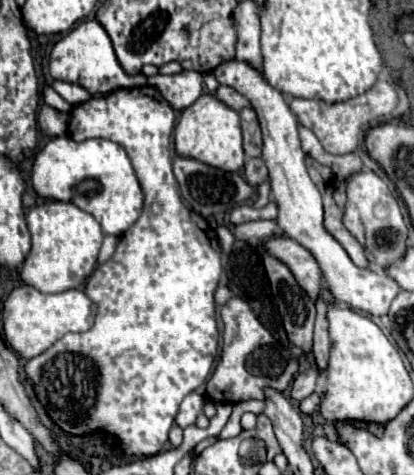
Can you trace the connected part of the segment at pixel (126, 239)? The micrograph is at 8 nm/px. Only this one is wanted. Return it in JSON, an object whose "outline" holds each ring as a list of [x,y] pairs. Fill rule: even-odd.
{"outline":[[[150,85],[136,87],[136,89],[118,89],[116,93],[112,93],[108,97],[92,97],[90,101],[80,103],[70,111],[70,131],[68,131],[68,135],[74,141],[86,141],[86,139],[92,139],[92,137],[102,137],[102,139],[110,139],[110,141],[114,141],[114,143],[118,143],[118,145],[122,145],[126,149],[126,153],[128,153],[128,157],[130,157],[130,161],[134,165],[136,177],[140,181],[142,193],[144,193],[144,209],[142,209],[142,215],[138,217],[138,221],[122,235],[122,243],[118,241],[118,247],[116,247],[114,255],[106,263],[98,265],[96,271],[90,275],[90,279],[86,283],[84,293],[98,307],[96,309],[96,321],[94,321],[92,329],[86,331],[86,333],[68,333],[68,335],[64,335],[50,349],[46,349],[42,355],[30,359],[24,365],[24,373],[26,373],[26,377],[30,379],[30,383],[34,387],[36,399],[42,403],[44,411],[54,421],[54,425],[58,425],[64,433],[78,435],[78,437],[92,435],[92,433],[104,433],[116,443],[116,447],[122,449],[124,455],[134,455],[134,457],[150,457],[150,455],[156,455],[164,447],[164,443],[168,441],[168,429],[174,423],[174,417],[178,413],[180,401],[190,391],[194,391],[194,389],[198,389],[200,385],[206,383],[206,379],[209,378],[213,370],[218,353],[217,349],[219,349],[219,333],[218,327],[216,327],[216,317],[214,317],[214,311],[216,311],[214,309],[214,289],[218,287],[223,274],[220,262],[222,251],[220,245],[218,245],[216,231],[208,225],[208,221],[204,217],[200,217],[192,209],[184,207],[184,203],[182,203],[182,199],[178,195],[178,183],[176,183],[174,173],[172,173],[172,157],[170,157],[172,129],[174,129],[174,111],[166,103],[166,99],[162,99],[160,91],[156,87],[150,87]]]}

